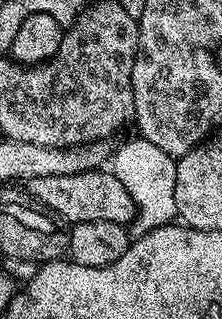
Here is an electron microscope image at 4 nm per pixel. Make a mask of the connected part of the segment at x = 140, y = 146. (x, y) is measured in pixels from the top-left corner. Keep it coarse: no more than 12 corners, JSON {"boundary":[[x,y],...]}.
{"boundary":[[144,137],[118,146],[110,172],[134,199],[131,232],[177,220],[177,158]]}

